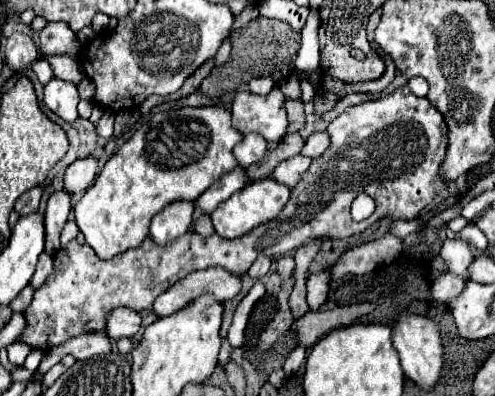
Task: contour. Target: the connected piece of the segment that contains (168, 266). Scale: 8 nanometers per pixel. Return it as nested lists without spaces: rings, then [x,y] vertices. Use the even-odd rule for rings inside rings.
[[[401,86],[395,92],[391,92],[385,98],[379,100],[369,100],[359,106],[347,108],[343,114],[339,114],[327,128],[331,136],[329,148],[311,162],[309,172],[303,174],[299,180],[297,188],[291,190],[291,198],[281,210],[281,214],[251,232],[243,234],[241,238],[227,240],[217,234],[213,236],[199,236],[195,232],[187,232],[175,242],[167,246],[155,244],[151,238],[147,238],[139,248],[127,250],[125,254],[119,254],[117,258],[111,260],[99,260],[97,254],[93,252],[91,246],[79,244],[77,240],[71,240],[67,246],[59,248],[53,254],[53,272],[47,278],[47,282],[35,290],[31,306],[25,310],[25,322],[27,328],[23,334],[17,338],[17,342],[29,344],[33,350],[51,350],[53,346],[63,344],[65,340],[85,334],[85,332],[105,332],[107,326],[107,314],[117,308],[117,306],[131,306],[133,310],[145,310],[151,308],[153,300],[171,288],[177,280],[185,278],[187,274],[209,268],[209,266],[225,266],[227,270],[241,272],[245,274],[255,260],[255,254],[267,254],[267,256],[279,256],[287,254],[299,246],[303,246],[307,240],[319,238],[319,236],[331,236],[331,238],[349,238],[353,234],[363,232],[371,224],[375,224],[381,218],[399,218],[399,220],[413,220],[423,206],[427,206],[443,188],[445,182],[439,180],[439,164],[443,162],[445,156],[445,146],[447,146],[447,130],[445,130],[445,120],[441,118],[441,112],[427,100],[427,98],[417,98],[409,86]],[[359,192],[365,192],[375,200],[375,212],[363,220],[355,222],[351,218],[351,202],[355,200],[353,194],[357,196]]]

